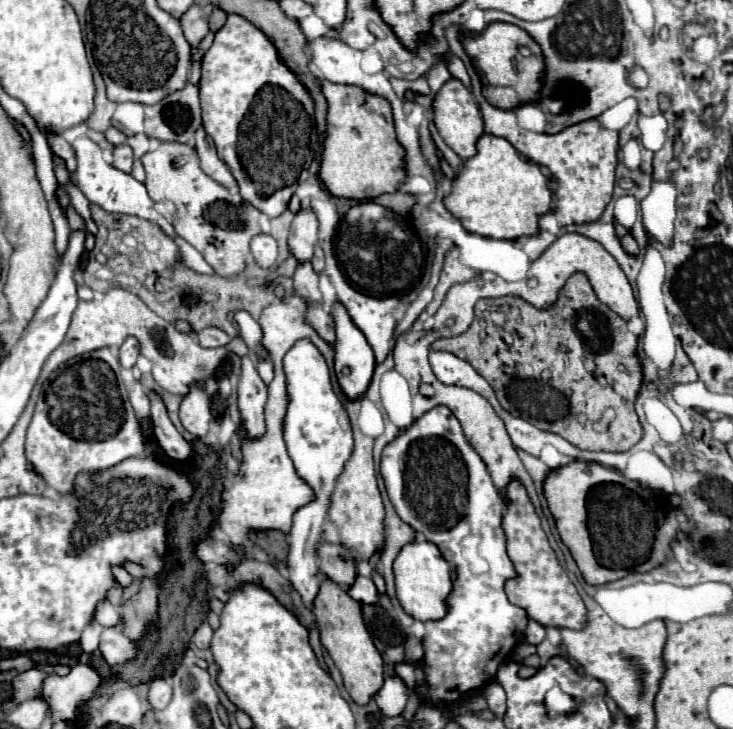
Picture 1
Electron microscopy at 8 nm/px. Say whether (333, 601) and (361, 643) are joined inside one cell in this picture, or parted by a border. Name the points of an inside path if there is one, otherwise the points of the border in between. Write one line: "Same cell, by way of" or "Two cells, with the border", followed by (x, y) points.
Same cell, by way of (355, 637)

